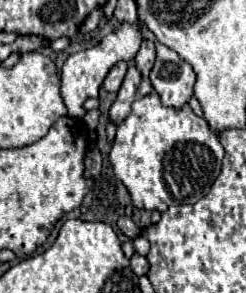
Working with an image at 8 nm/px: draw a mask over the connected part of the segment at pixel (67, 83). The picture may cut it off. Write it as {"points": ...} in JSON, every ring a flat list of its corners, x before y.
{"points":[[121,24,121,28,117,32,111,32,109,36,105,36,97,46,83,50,83,52,77,52,77,54,71,54,65,60,65,64,61,68,61,96,63,96,63,102,67,106,67,114,71,118,83,118,85,116,83,102,87,98,97,98,101,82,105,80,105,76,113,68,113,64,117,64,119,60,129,62,135,58,135,52,139,50,141,40,143,38,139,34,139,24,135,24,135,26]]}

